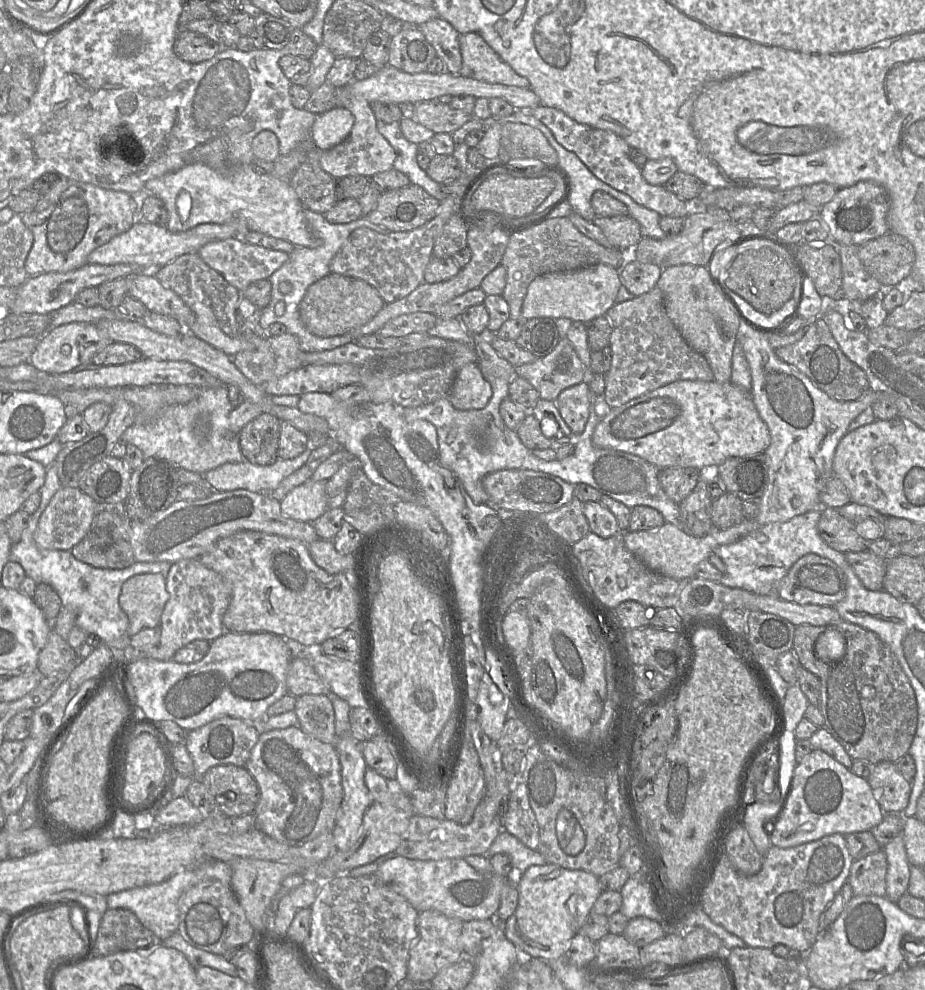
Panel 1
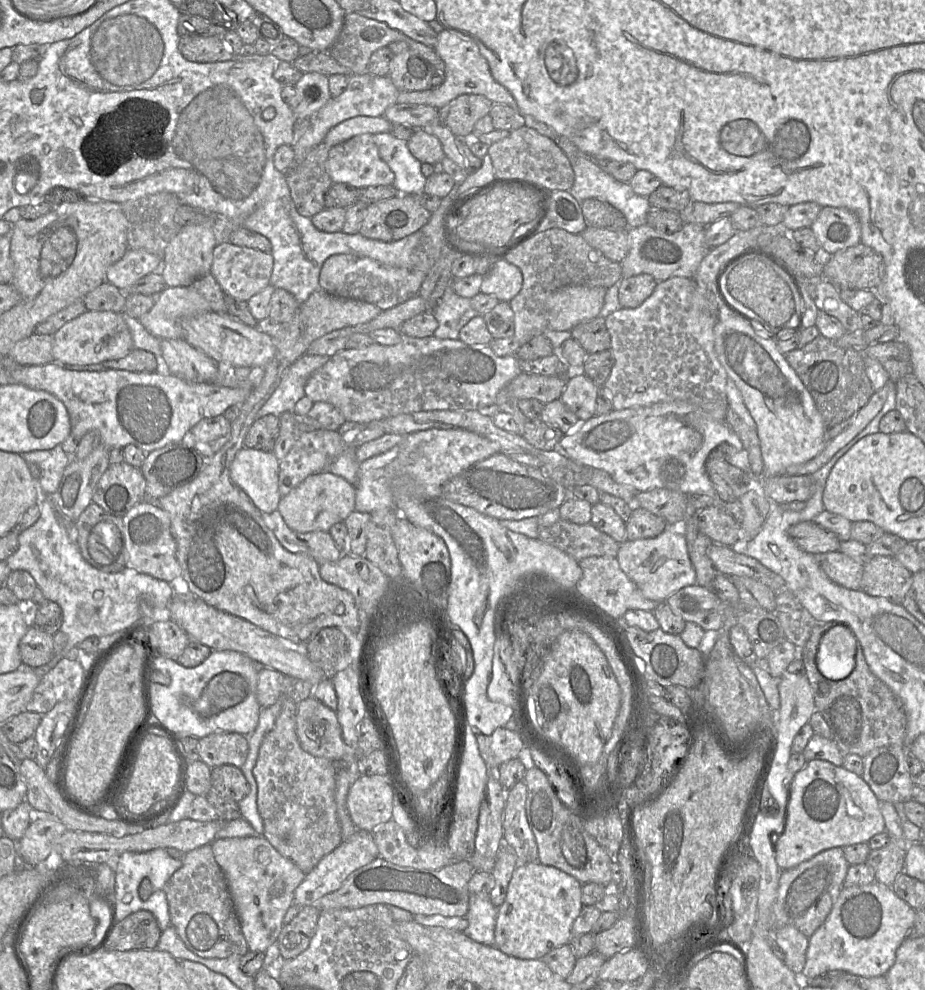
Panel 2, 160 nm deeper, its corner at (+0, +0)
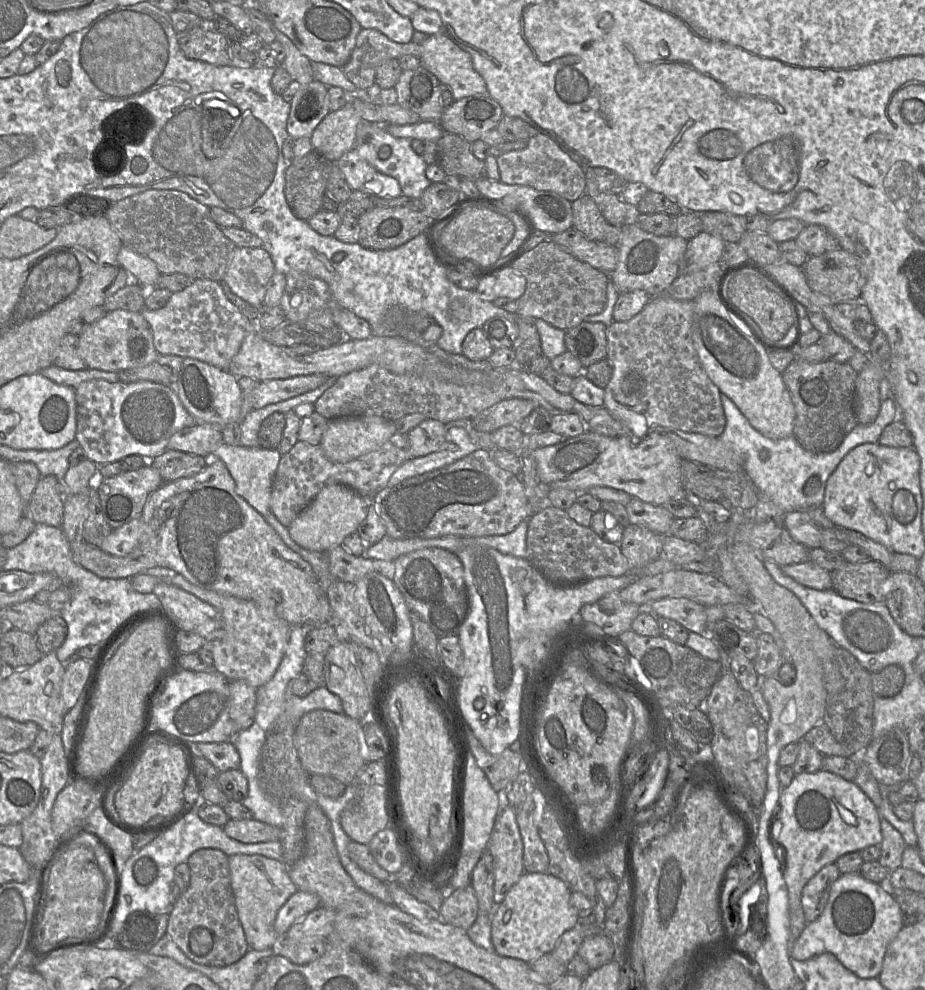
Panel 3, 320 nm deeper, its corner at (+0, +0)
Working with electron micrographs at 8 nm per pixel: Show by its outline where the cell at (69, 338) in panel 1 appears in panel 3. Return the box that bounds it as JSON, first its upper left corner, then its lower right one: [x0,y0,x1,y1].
[78,311,159,372]

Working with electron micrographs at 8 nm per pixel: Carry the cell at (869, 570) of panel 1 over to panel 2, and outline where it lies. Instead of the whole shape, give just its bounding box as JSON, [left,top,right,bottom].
[816,551,863,589]

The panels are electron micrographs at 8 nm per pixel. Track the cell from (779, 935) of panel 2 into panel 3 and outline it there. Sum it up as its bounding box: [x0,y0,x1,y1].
[776,770,883,951]

